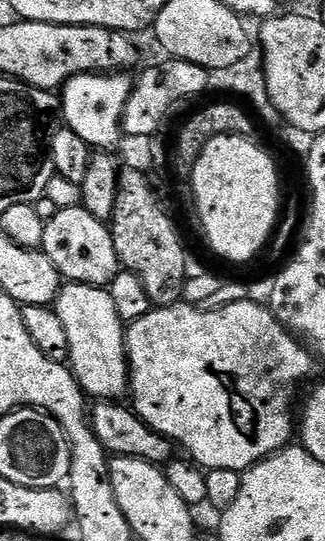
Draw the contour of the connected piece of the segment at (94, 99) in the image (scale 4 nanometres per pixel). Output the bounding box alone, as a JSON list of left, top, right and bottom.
[60,71,134,150]

